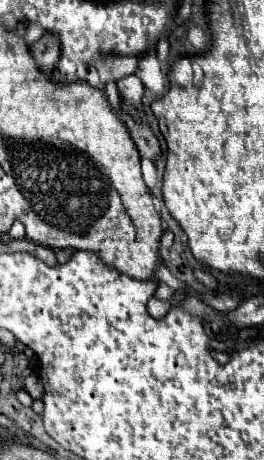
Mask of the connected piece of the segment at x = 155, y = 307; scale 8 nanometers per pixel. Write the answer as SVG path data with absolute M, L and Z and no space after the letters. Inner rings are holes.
M152 297L147 303L147 311L154 318L164 317L171 308L170 300L164 301Z

